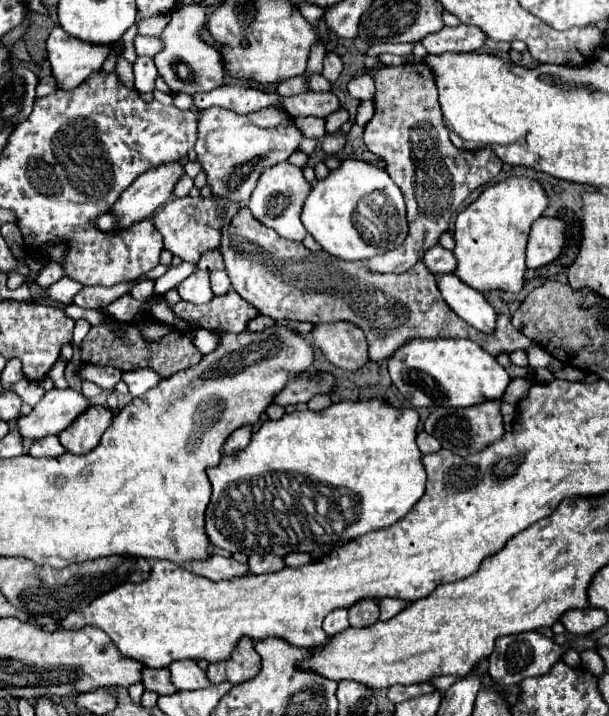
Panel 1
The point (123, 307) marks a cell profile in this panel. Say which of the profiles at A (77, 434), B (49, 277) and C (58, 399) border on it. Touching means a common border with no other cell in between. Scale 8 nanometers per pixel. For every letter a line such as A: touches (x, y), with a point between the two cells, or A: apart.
A: apart
B: apart
C: apart

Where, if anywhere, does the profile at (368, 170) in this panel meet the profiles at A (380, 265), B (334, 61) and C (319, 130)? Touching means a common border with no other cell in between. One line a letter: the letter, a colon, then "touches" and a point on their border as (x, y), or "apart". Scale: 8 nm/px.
A: touches (406, 216)
B: apart
C: apart

